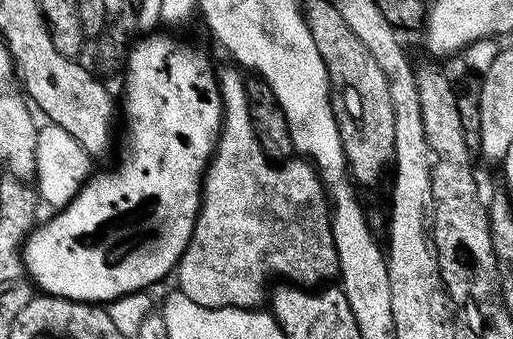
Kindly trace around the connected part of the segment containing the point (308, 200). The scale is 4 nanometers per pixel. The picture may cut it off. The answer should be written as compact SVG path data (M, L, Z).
M224 59L221 65L215 66L214 72L220 82L220 97L224 101L224 123L220 127L216 152L208 162L208 172L204 174L200 214L196 217L190 243L174 270L174 277L180 280L179 292L202 307L255 310L263 306L260 304L263 301L265 304L269 296L268 281L283 279L301 287L320 287L339 274L340 264L332 238L328 198L315 168L304 159L283 163L270 161L251 127L245 78L240 66Z

